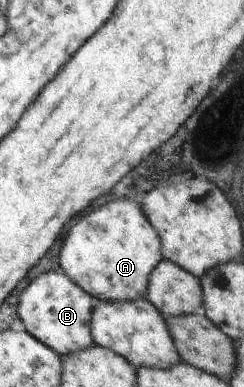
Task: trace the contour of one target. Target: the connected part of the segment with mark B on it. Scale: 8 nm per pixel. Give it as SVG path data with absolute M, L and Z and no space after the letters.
M50 271L34 277L28 283L19 295L17 312L26 332L62 357L94 345L89 331L94 303L94 298L73 283L62 271Z

